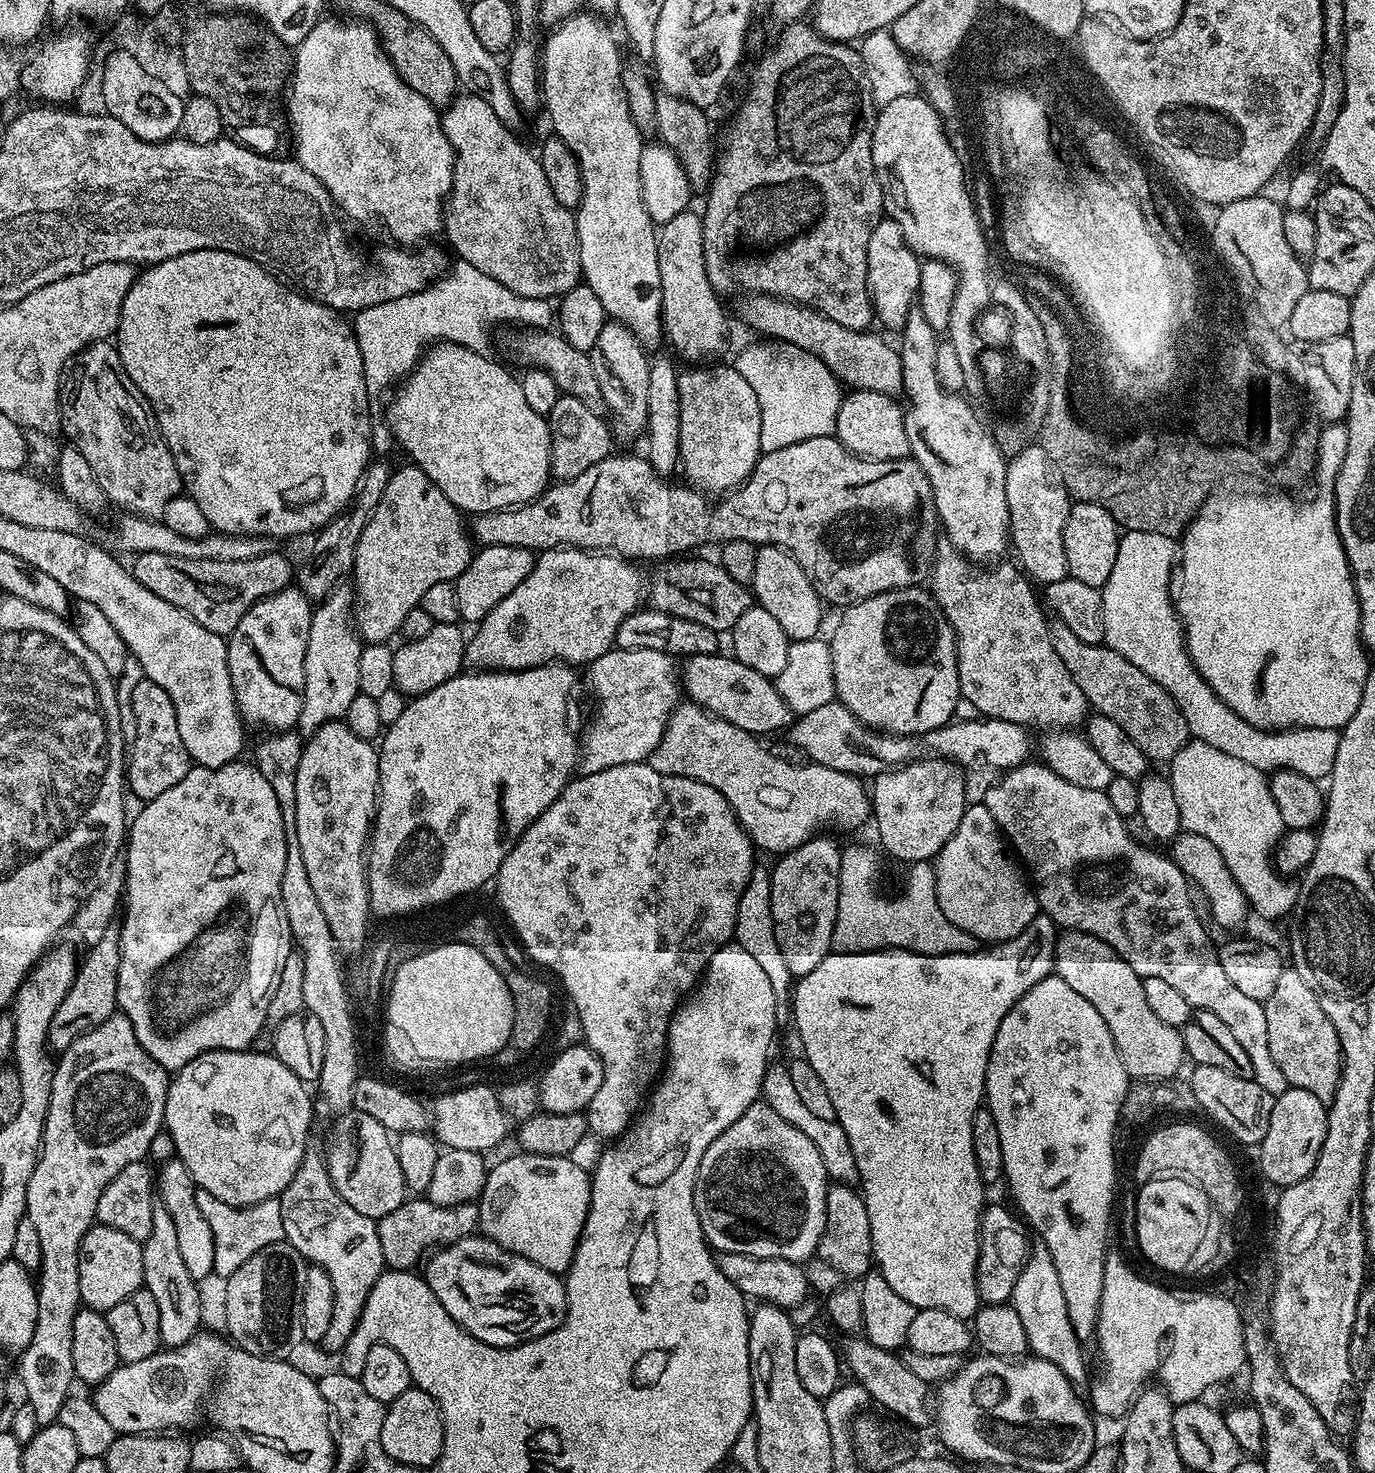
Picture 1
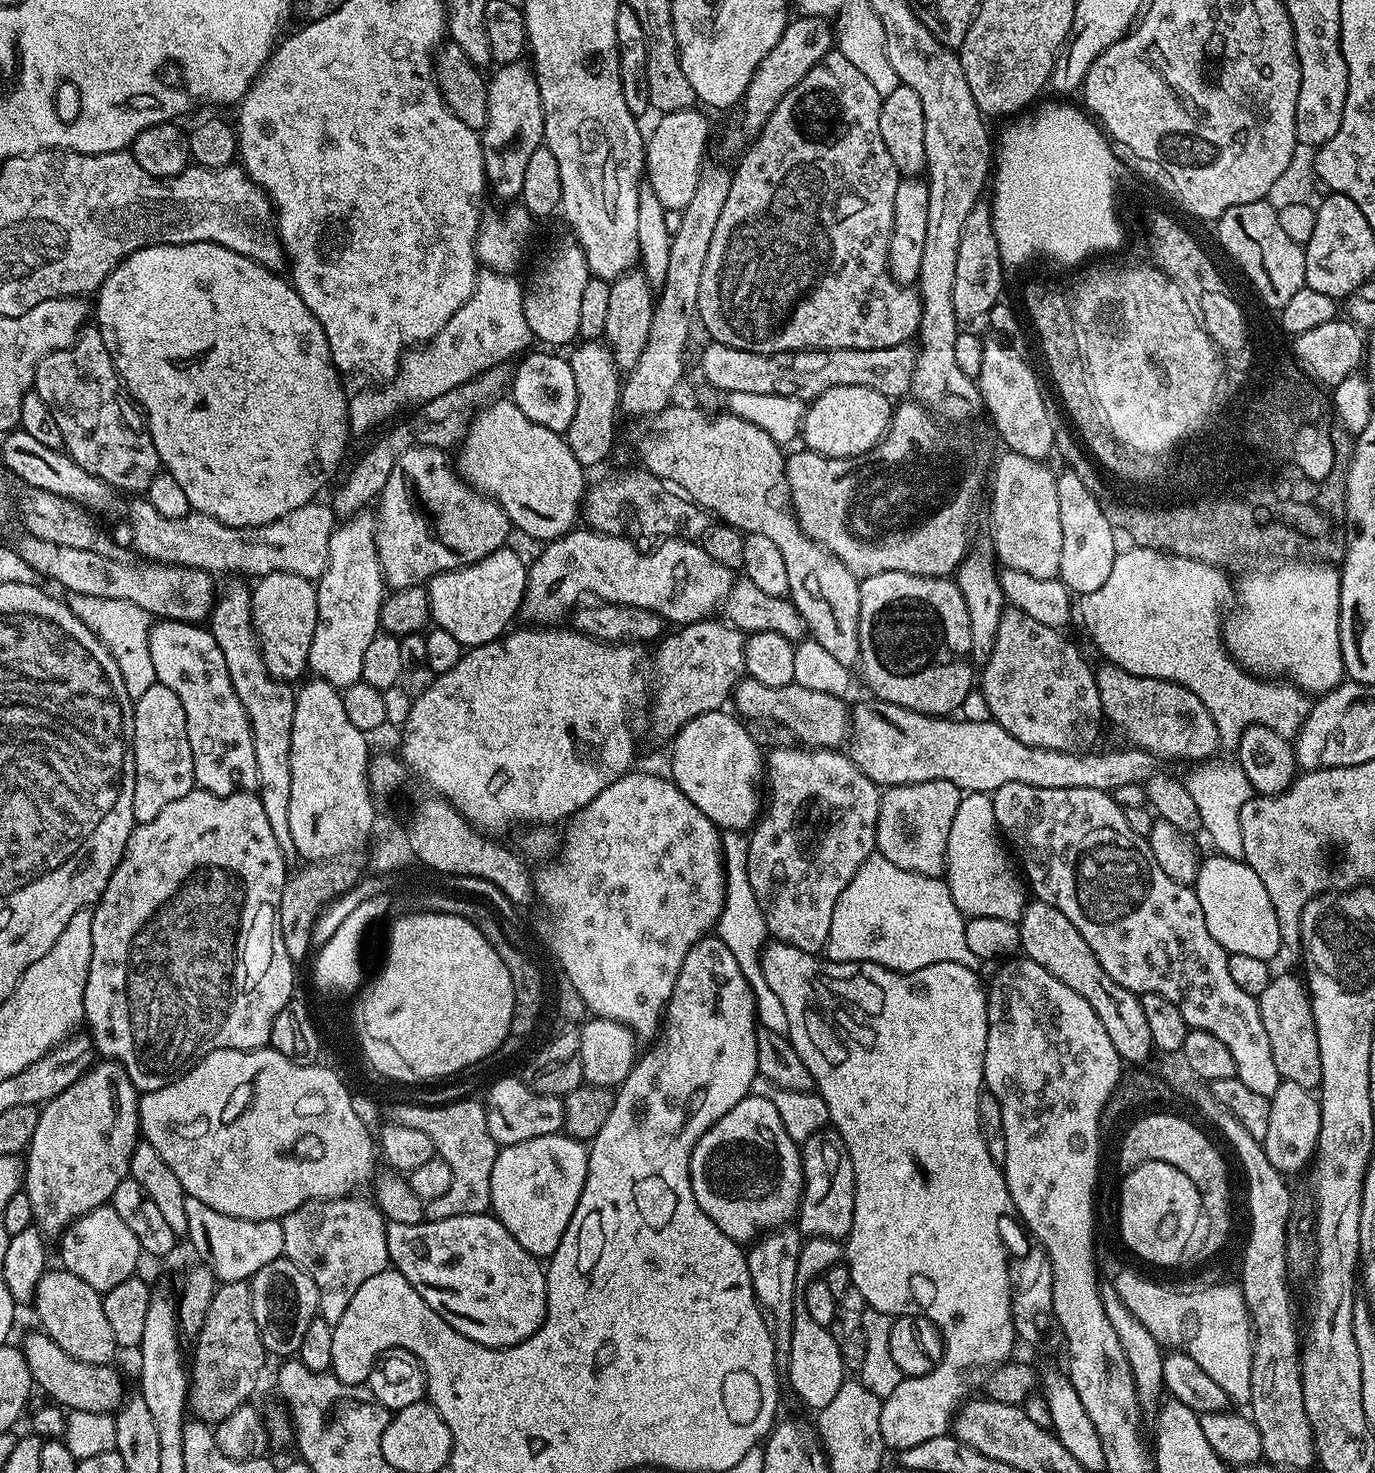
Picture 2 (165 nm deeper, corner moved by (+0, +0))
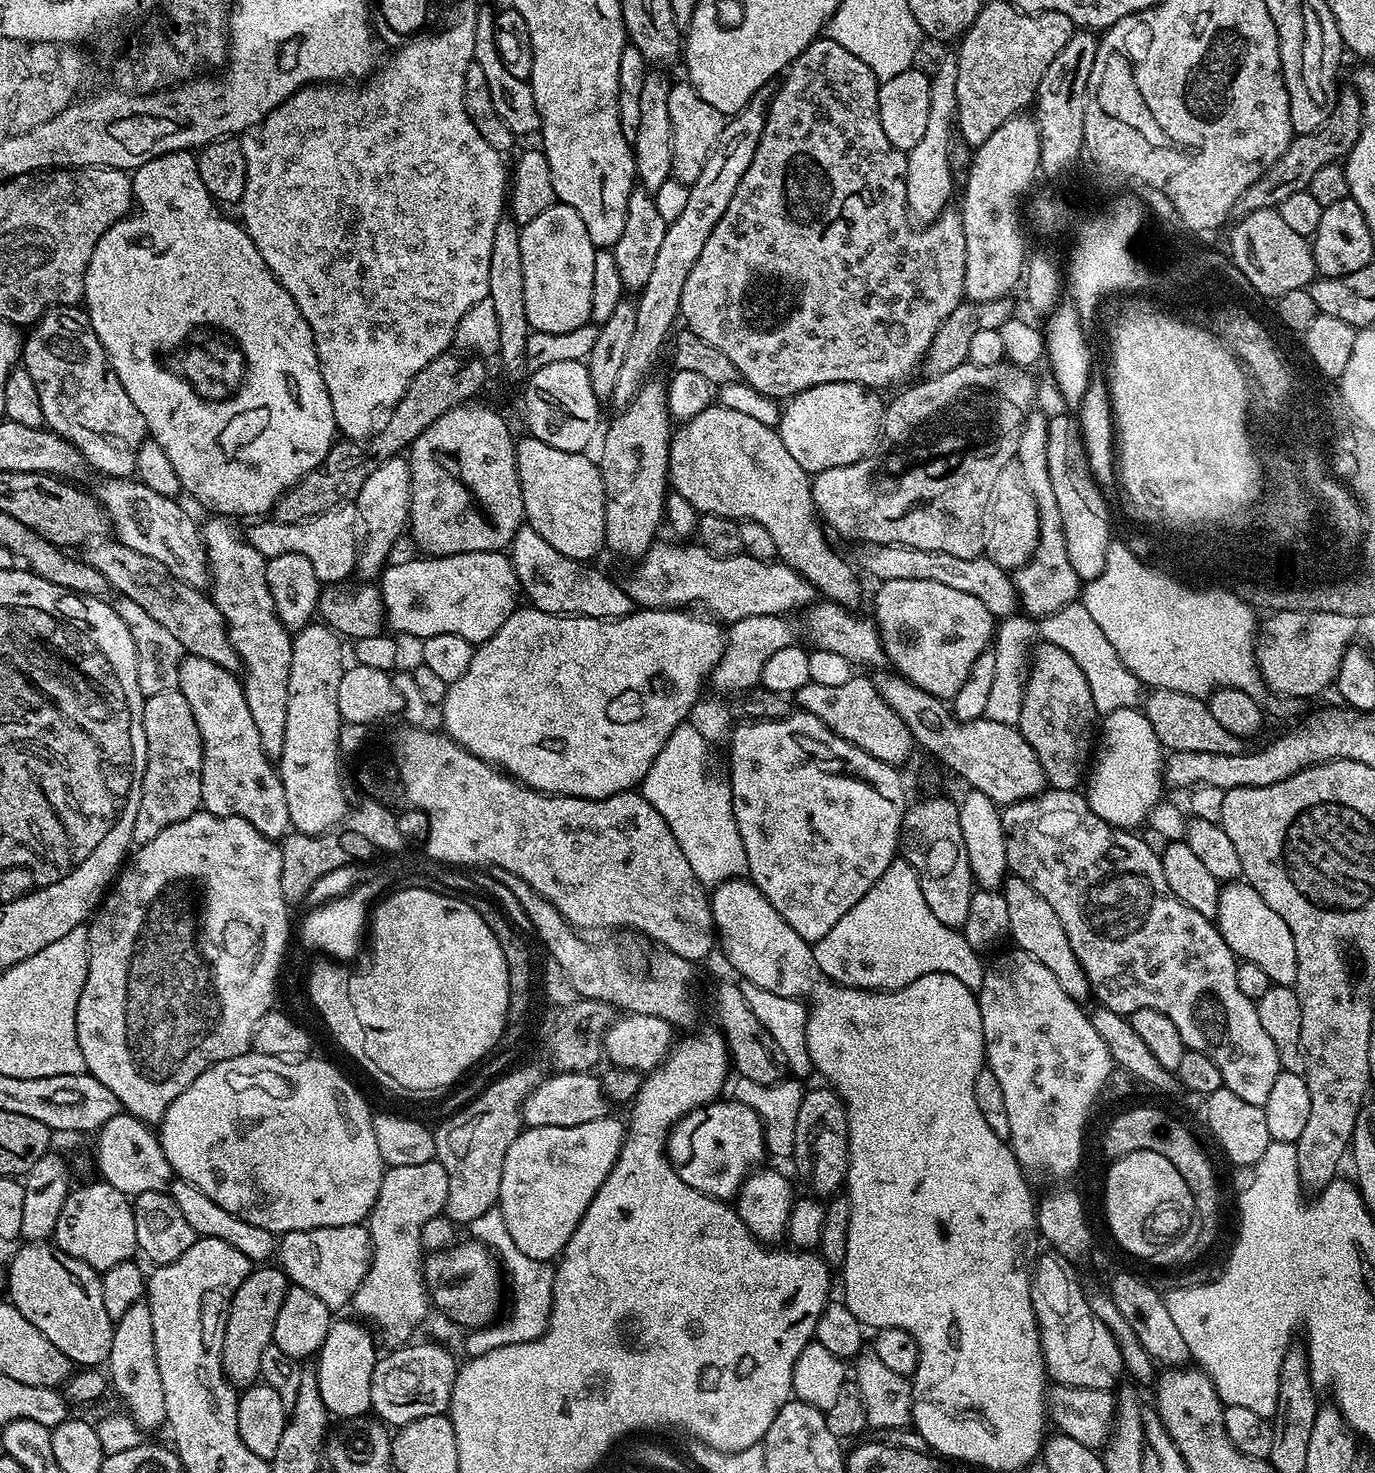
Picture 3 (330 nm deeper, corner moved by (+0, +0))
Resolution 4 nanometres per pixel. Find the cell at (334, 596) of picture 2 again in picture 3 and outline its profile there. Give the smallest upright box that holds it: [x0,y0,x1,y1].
[355,455,410,582]

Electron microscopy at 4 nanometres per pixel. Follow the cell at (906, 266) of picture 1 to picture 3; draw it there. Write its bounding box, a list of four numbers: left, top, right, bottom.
[906,58,958,225]

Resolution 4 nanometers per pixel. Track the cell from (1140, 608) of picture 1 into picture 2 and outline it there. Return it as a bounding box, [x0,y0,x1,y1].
[1078,546,1309,749]

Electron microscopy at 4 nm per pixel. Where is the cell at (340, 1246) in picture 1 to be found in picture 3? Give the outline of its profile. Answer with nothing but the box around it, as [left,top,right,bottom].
[278,1223,372,1310]

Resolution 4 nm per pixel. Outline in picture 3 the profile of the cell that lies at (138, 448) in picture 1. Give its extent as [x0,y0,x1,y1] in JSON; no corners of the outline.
[22,306,148,478]

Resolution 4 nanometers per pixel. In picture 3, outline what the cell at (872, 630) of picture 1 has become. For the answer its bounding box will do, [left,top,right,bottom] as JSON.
[874,578,994,702]

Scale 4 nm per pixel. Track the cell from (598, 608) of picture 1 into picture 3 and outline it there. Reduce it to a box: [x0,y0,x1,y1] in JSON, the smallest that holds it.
[623,542,817,622]

